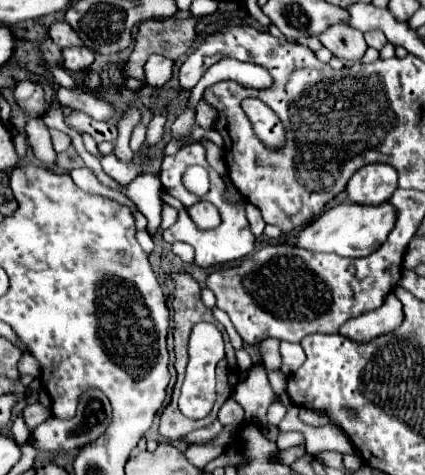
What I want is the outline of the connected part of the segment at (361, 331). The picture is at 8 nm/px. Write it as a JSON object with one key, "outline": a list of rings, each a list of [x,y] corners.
{"outline":[[[391,292],[381,308],[365,312],[365,316],[357,316],[357,320],[347,320],[339,334],[353,342],[369,342],[375,340],[377,336],[383,336],[385,332],[393,332],[393,328],[399,328],[403,318],[405,314],[401,302]]]}

